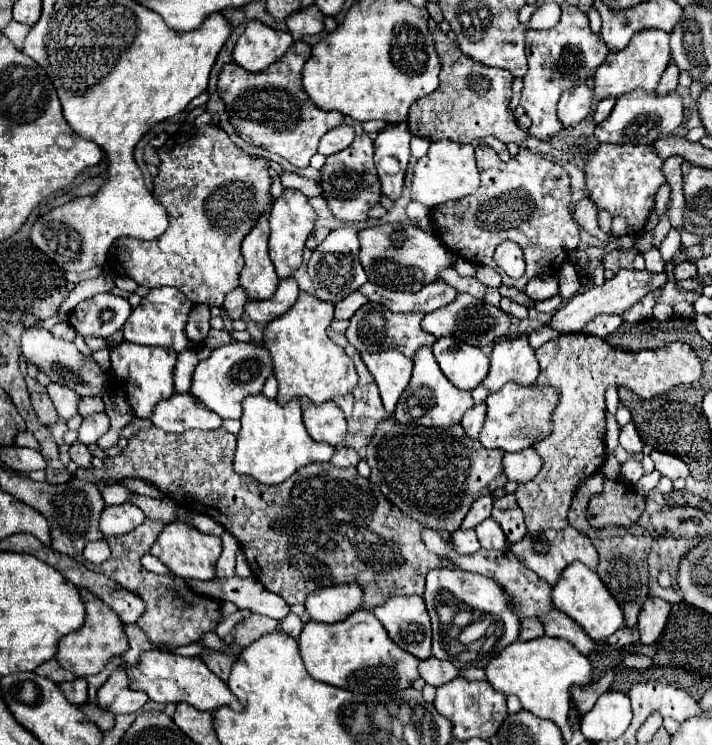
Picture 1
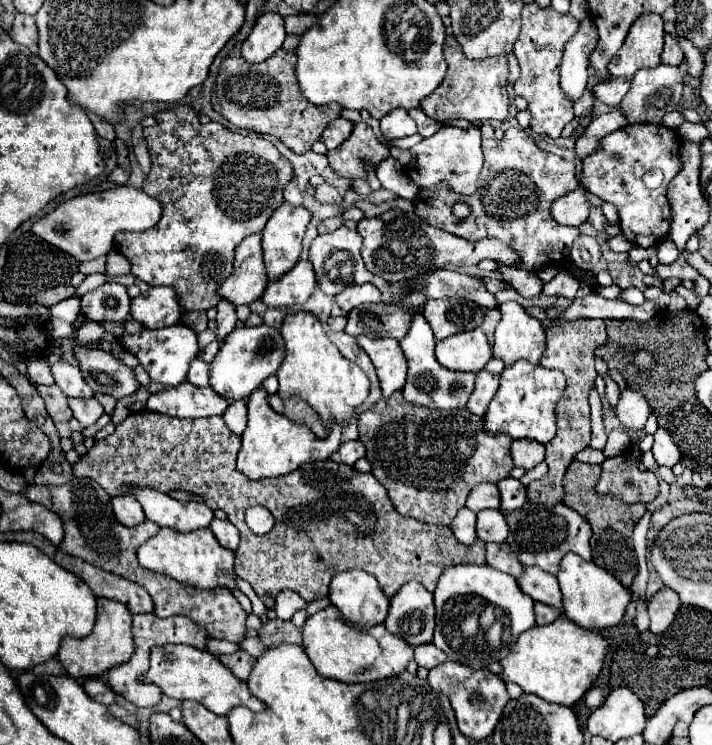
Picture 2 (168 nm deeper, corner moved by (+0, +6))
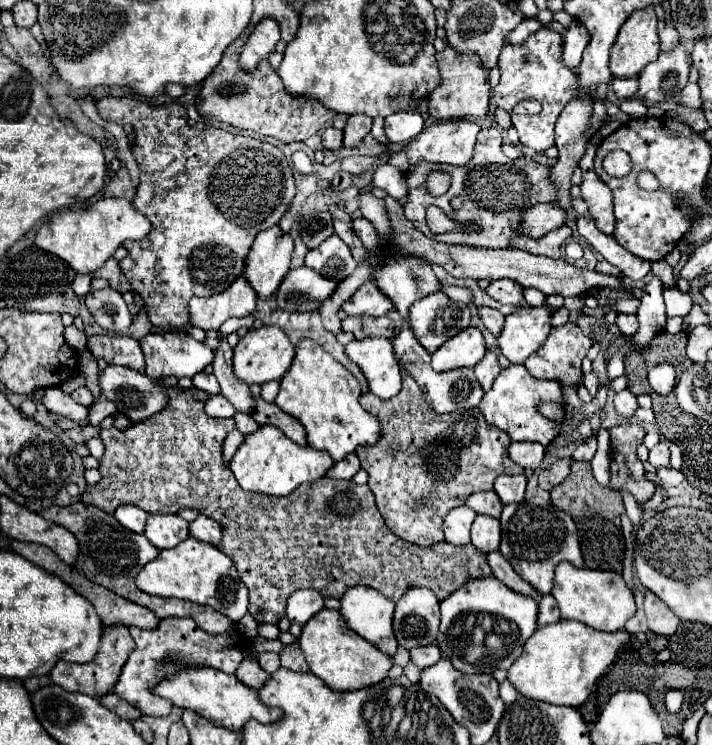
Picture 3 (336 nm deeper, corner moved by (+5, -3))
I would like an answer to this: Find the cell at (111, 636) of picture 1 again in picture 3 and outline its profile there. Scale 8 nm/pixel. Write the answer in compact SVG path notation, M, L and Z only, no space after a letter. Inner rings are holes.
M118 624L116 628L104 628L100 650L98 650L98 654L96 654L96 658L92 662L88 662L88 664L72 664L72 662L60 660L54 666L50 678L52 678L54 684L62 686L68 692L82 692L82 694L88 694L88 696L94 696L94 698L106 696L106 694L110 694L114 690L116 680L122 674L122 666L126 664L126 660L128 660L132 650L134 650L134 640L132 640L132 636L130 636L126 626Z

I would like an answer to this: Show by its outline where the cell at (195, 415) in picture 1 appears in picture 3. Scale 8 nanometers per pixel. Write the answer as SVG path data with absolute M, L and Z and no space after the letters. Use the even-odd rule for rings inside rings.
M222 394L218 396L210 396L208 402L206 402L206 412L210 416L216 416L216 418L230 418L236 414L236 408L230 404L230 400Z

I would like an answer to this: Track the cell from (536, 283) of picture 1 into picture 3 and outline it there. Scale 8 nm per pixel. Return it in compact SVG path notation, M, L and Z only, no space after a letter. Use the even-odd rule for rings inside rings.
M494 280L486 288L488 296L502 302L502 304L512 304L512 306L522 306L524 296L522 296L522 286L516 284L514 280Z

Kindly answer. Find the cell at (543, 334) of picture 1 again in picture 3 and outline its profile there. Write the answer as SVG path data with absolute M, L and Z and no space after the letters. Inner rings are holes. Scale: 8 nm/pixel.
M618 314L618 318L616 318L616 326L618 326L620 334L624 334L624 336L632 336L632 334L638 330L636 314Z

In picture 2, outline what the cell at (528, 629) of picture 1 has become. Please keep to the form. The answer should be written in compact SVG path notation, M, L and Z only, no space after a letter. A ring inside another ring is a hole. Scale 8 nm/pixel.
M535 603L535 625L549 625L559 617L559 611L553 611L549 607L545 607L543 603Z

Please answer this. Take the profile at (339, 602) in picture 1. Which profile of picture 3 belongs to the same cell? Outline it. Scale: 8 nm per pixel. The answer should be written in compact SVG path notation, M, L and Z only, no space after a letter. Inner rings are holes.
M350 588L340 600L340 612L348 626L362 638L380 648L386 656L394 658L398 642L392 630L394 602L372 588Z

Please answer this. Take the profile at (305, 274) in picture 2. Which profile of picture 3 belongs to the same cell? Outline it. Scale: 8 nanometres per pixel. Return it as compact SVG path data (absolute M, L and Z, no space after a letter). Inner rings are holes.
M292 268L278 288L278 306L288 312L312 312L332 296L338 282L324 278L312 268Z

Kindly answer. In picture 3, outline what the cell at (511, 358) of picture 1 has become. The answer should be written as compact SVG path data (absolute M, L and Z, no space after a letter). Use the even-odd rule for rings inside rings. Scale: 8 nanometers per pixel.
M520 306L506 316L506 326L498 336L502 354L512 364L524 364L524 360L536 352L550 332L550 306Z

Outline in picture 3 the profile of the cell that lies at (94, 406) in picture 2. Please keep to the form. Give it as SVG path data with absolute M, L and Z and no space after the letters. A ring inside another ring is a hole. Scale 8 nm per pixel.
M54 386L54 388L48 388L44 390L40 402L48 408L48 412L54 412L54 414L60 414L60 416L66 416L70 420L84 420L88 418L88 408L84 408L82 404L74 402L70 394L66 394L60 386Z

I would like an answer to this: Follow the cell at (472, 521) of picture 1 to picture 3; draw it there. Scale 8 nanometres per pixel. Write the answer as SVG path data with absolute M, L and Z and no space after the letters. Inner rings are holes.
M488 490L488 492L476 492L472 494L466 504L478 512L478 514L486 514L486 516L492 516L492 518L498 518L500 512L502 512L502 502L498 498L498 494L494 490Z

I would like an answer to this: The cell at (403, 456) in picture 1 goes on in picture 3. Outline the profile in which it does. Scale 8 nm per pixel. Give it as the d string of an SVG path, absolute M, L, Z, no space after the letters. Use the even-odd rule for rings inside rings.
M402 364L400 372L402 372L402 390L394 398L380 400L370 392L360 396L362 408L380 420L384 436L380 444L360 448L360 452L356 454L360 458L362 468L370 474L368 486L376 498L376 506L382 518L386 520L386 526L402 540L426 548L444 540L442 522L448 510L464 504L466 498L474 492L492 490L494 480L500 474L522 474L522 468L508 458L510 436L504 430L490 426L478 408L438 414L426 404L420 386L416 384L416 380L412 380L412 376L408 376Z

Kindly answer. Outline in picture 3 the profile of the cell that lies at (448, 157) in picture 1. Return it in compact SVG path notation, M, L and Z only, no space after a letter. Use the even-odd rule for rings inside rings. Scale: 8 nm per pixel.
M474 120L432 122L404 148L410 160L410 168L420 160L452 166L468 164L478 132L480 124Z

